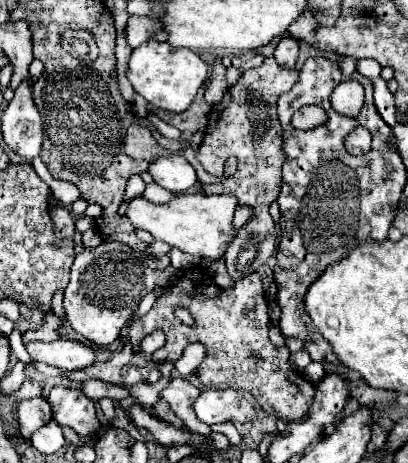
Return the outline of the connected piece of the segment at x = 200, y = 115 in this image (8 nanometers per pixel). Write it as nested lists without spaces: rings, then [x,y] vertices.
[[[200,90],[196,100],[190,104],[188,110],[180,112],[180,114],[170,114],[164,110],[156,110],[156,116],[162,118],[164,122],[172,122],[172,126],[176,126],[180,132],[200,132],[202,128],[206,128],[208,124],[208,112],[210,106],[204,100],[204,92]]]

